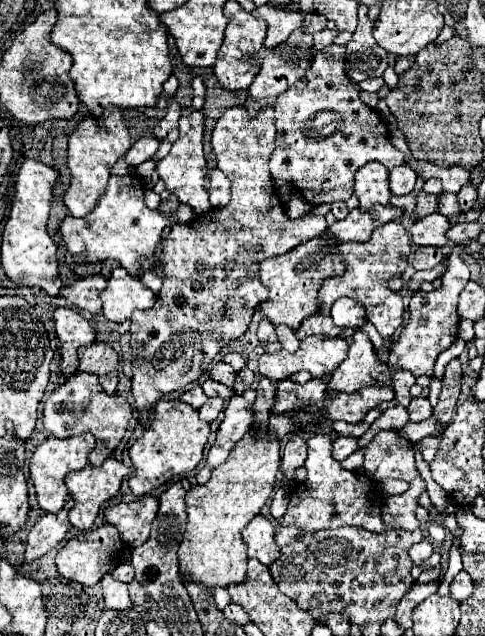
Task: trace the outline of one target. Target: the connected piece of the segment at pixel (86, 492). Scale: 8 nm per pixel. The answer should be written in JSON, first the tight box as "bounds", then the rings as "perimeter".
{"bounds":[66,459,132,531],"perimeter":[[[106,459],[100,467],[86,465],[86,467],[80,469],[80,471],[68,473],[66,485],[68,485],[68,489],[70,489],[72,499],[76,501],[74,509],[70,511],[70,523],[72,523],[76,529],[80,529],[80,531],[90,529],[90,527],[94,525],[96,517],[98,517],[100,507],[102,507],[106,501],[110,501],[112,497],[118,495],[122,481],[124,481],[126,477],[130,477],[130,475],[132,475],[132,471],[130,471],[122,461],[116,461],[116,459]]]}

